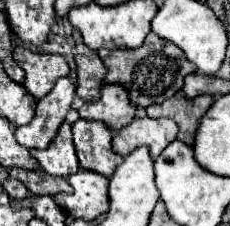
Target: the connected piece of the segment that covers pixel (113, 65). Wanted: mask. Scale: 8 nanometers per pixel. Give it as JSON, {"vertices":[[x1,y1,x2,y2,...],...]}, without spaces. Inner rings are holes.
{"vertices":[[150,32,144,40,144,46,136,50,98,50,102,62,108,68,106,82,110,84,122,84,128,90,130,102,138,108,146,108,150,104,160,104,172,96,176,96,182,90,184,78,192,72,196,72,196,66,186,60,184,52,174,46,172,42,156,36]]}

